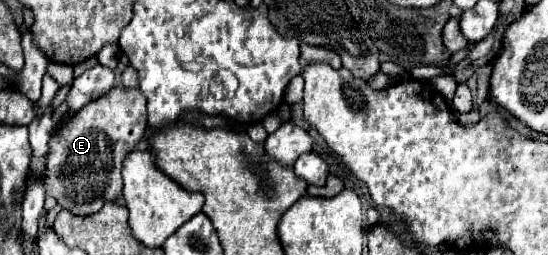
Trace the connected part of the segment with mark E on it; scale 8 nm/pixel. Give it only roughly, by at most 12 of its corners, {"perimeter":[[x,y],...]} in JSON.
{"perimeter":[[118,86],[50,138],[46,196],[92,216],[122,194],[146,100]]}

